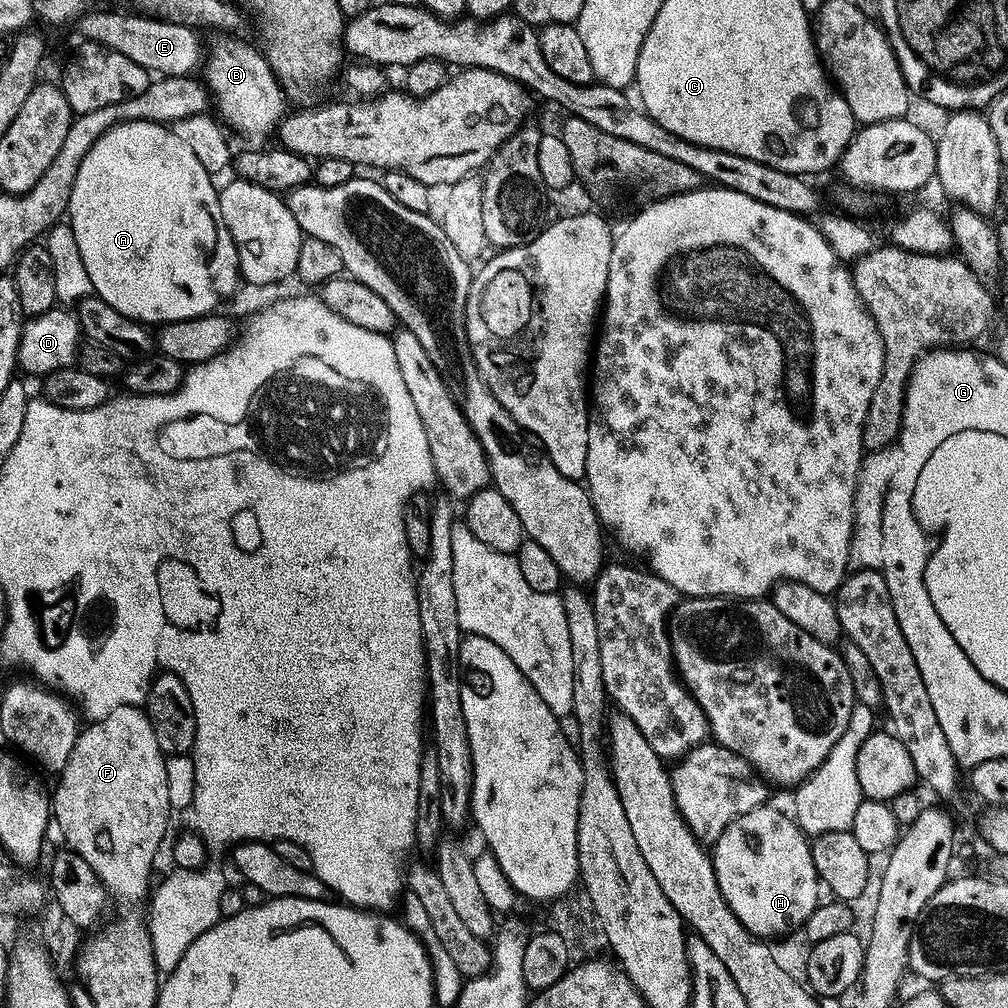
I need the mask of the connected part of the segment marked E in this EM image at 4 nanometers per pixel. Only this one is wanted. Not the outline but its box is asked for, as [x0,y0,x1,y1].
[78,10,204,76]

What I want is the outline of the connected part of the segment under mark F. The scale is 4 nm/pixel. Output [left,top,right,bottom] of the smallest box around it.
[50,704,174,908]

